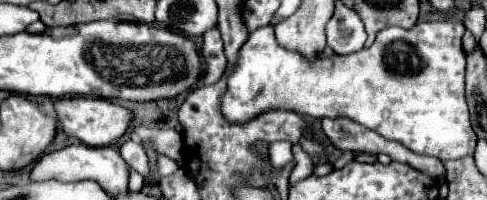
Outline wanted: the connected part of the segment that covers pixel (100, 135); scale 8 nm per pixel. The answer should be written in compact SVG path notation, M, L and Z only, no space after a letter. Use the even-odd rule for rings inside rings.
M69 97L55 101L55 111L59 125L65 133L77 137L81 143L91 147L105 147L121 139L133 123L133 113L121 105L115 105L107 99L93 99L93 97Z

